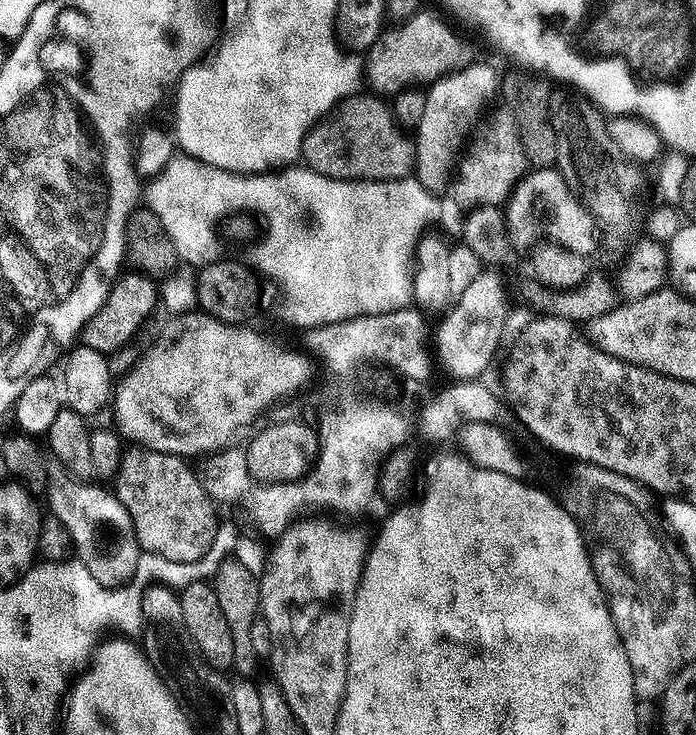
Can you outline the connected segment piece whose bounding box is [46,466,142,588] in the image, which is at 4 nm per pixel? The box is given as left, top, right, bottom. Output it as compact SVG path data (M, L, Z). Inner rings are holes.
M56 466L49 471L48 474L48 486L46 489L46 497L48 496L48 509L47 511L51 513L51 515L56 516L58 518L58 522L62 522L62 526L66 526L66 530L70 534L70 538L72 539L72 546L74 549L75 559L79 560L83 563L90 574L94 576L94 578L98 578L99 582L102 585L106 585L108 588L113 587L121 587L123 585L124 579L131 576L132 572L136 568L136 562L142 556L142 549L139 544L136 543L136 537L132 535L132 519L130 518L130 514L126 509L120 505L120 501L116 499L115 495L111 491L108 492L104 488L99 488L96 484L88 484L92 482L85 482L83 479L77 478L67 472L64 471L63 468Z

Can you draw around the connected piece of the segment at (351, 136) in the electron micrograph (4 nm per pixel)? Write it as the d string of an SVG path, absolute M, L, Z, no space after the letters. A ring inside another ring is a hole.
M376 94L349 96L331 118L311 128L300 151L303 163L318 174L335 180L398 180L413 175L416 145L400 129L396 116Z

